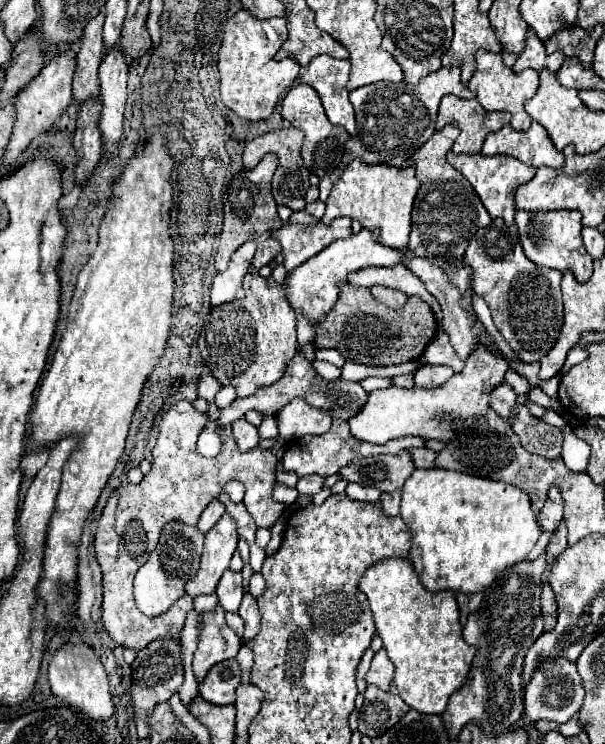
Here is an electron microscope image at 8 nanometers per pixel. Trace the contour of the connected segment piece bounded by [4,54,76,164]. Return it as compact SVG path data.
M58 54L40 70L40 74L20 90L14 106L16 106L16 124L12 128L10 142L4 150L4 162L14 164L14 160L24 152L40 134L48 132L64 114L72 100L72 74L76 68L76 60L70 58L68 54Z

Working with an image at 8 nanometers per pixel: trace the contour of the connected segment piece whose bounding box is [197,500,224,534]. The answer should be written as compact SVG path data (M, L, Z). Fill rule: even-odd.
M218 500L210 502L210 504L204 508L204 512L200 514L197 528L200 532L206 534L216 524L216 522L218 522L218 518L220 518L222 514L224 514L224 506L222 506Z

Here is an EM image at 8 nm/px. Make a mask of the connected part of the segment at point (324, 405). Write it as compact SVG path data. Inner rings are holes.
M296 354L296 356L290 360L290 364L288 364L284 376L282 376L278 382L274 382L274 384L270 384L270 386L258 388L258 392L252 394L252 396L248 396L248 398L236 398L236 400L234 400L230 406L226 406L226 408L218 408L216 404L210 404L208 418L214 420L220 428L224 428L224 426L232 424L234 420L242 418L248 410L256 410L256 412L262 412L262 414L276 416L278 410L282 410L282 406L286 406L286 404L288 404L290 400L294 400L294 398L304 398L310 406L328 412L330 416L334 416L336 412L342 412L346 418L352 418L352 416L358 414L358 410L366 404L368 392L366 392L358 382L346 382L346 380L342 380L342 378L332 380L332 382L326 382L324 378L320 378L320 376L316 374L316 370L312 368L312 364L310 364L302 354Z

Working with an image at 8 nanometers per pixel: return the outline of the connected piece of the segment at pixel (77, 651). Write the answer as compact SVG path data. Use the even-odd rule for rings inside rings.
M62 646L56 650L48 666L48 682L52 694L62 698L64 704L74 712L80 712L96 722L112 716L112 694L108 688L106 670L90 646Z

